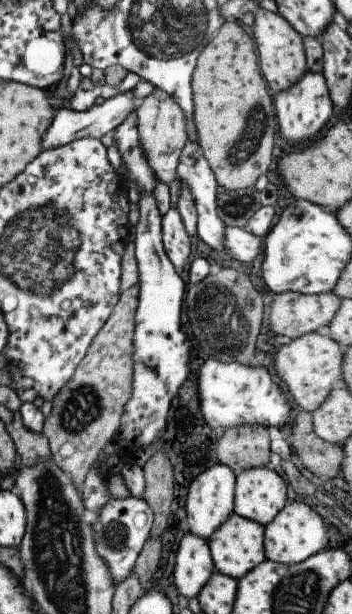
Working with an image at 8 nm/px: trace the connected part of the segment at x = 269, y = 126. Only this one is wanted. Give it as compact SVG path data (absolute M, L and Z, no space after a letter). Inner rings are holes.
M225 21L197 56L190 79L195 141L215 181L229 191L251 187L259 175L267 174L273 151L273 133L278 129L271 92L257 69L253 48L252 39L237 23Z

